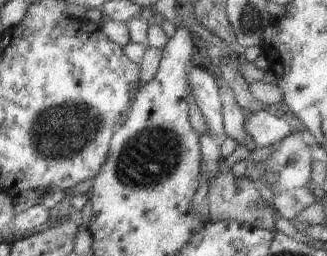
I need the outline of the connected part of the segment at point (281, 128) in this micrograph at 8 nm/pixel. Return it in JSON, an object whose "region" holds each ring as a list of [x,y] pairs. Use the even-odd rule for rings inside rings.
{"region":[[[262,108],[257,113],[247,113],[245,130],[257,146],[277,145],[277,142],[293,135],[295,130],[281,116],[271,116]]]}

